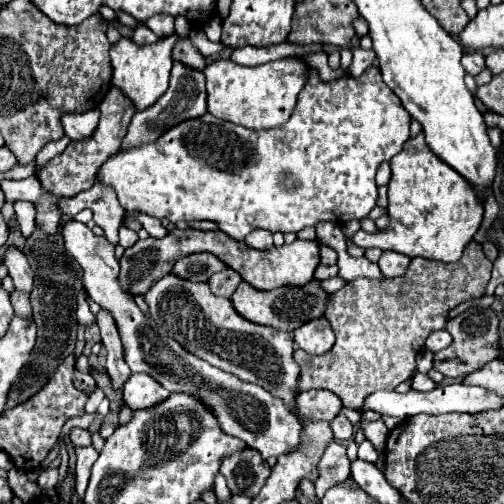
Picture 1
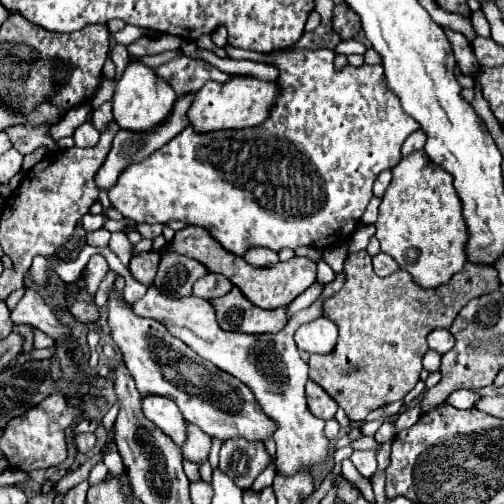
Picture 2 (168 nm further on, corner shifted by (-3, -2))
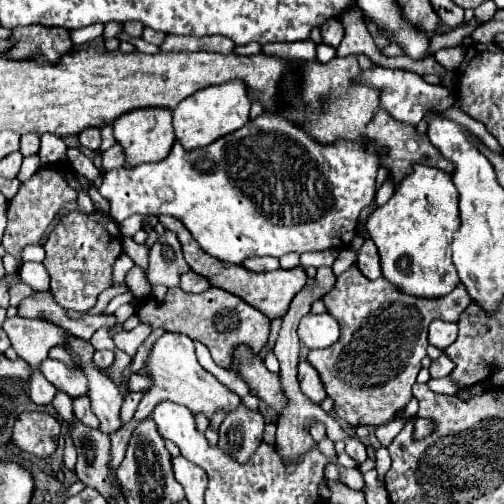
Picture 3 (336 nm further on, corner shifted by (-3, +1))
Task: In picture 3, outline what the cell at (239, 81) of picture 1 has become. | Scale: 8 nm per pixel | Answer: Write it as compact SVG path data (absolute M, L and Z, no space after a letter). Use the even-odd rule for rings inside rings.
M229 81L217 87L207 87L203 91L197 91L195 95L183 99L183 103L179 103L173 111L175 137L185 149L207 147L215 139L243 127L249 119L249 107L251 101L247 97L247 87L241 81Z

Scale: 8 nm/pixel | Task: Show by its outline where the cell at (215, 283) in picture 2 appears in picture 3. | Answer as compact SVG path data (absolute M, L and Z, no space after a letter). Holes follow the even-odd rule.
M187 271L187 273L181 275L179 287L181 287L185 293L201 293L201 291L207 291L211 285L207 285L207 279L199 277L197 273Z

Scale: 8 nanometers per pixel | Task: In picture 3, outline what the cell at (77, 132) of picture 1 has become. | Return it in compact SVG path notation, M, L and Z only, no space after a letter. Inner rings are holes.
M95 127L85 129L85 131L79 135L79 143L81 143L83 147L89 147L89 149L97 151L99 145L101 145L101 131L95 129Z

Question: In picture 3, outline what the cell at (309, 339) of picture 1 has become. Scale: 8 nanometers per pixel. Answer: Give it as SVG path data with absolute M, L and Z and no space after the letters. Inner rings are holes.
M307 313L299 323L299 339L309 349L331 347L339 339L339 323L329 313Z

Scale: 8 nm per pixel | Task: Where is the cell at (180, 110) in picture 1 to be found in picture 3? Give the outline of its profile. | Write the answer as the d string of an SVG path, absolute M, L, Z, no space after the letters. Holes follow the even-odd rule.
M113 145L109 151L103 153L103 167L105 167L105 171L109 171L113 167L123 167L123 165L125 165L125 155L123 155L119 145Z

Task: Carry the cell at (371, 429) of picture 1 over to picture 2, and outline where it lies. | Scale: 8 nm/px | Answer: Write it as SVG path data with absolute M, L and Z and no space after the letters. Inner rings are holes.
M367 250L353 252L347 258L343 270L347 274L345 286L323 302L323 316L337 325L338 341L333 352L309 358L309 378L317 382L347 412L351 422L365 422L369 412L407 396L419 382L421 358L427 352L427 334L435 328L449 328L471 298L491 294L499 288L497 270L493 266L471 266L469 262L463 266L463 270L453 274L447 284L437 288L419 286L405 270L397 270L391 276L379 278L373 272Z

